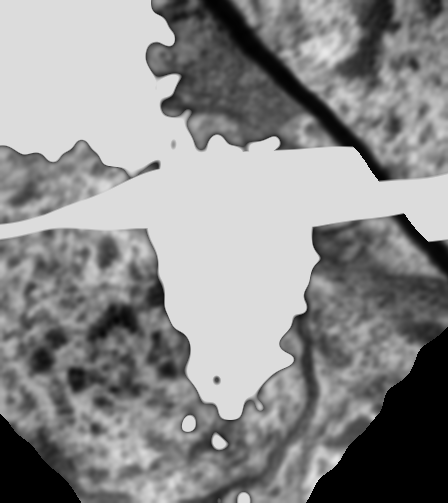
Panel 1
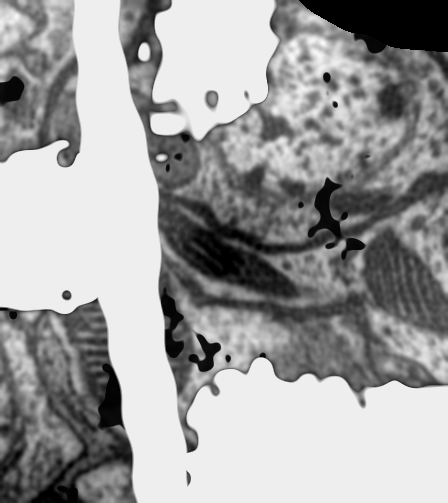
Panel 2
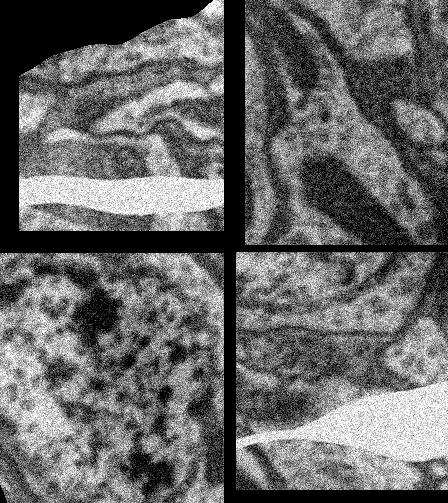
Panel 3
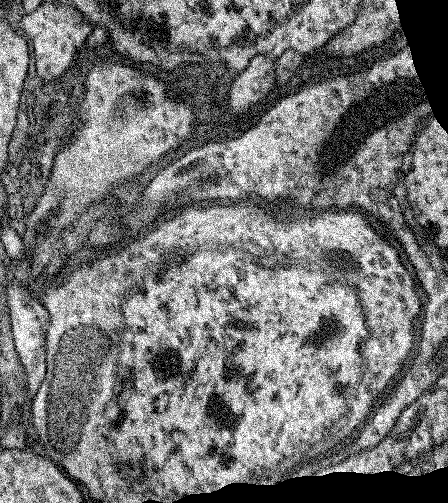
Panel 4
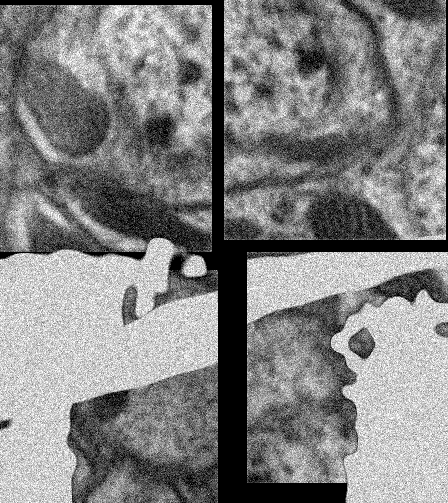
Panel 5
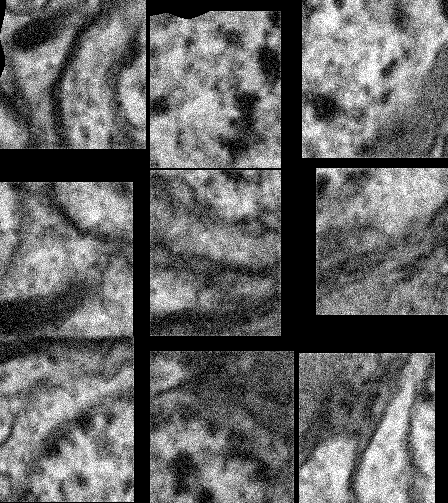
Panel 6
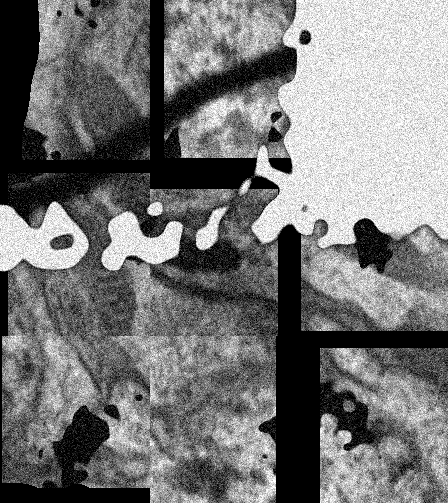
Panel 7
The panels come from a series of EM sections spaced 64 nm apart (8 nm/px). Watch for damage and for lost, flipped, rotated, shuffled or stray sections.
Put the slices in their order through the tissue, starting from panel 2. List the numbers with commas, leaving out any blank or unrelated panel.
2, 5, 7, 3, 4, 6, 1

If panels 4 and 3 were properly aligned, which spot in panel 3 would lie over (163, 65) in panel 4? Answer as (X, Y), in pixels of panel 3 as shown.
(415, 11)

